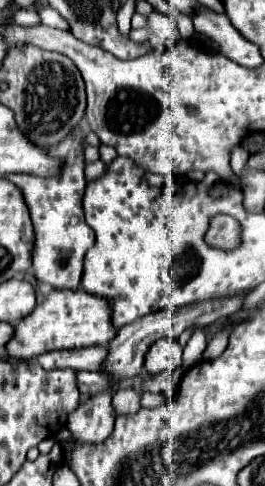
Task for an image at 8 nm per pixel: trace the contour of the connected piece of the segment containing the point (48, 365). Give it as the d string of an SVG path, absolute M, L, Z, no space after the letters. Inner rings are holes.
M105 346L73 348L73 350L53 350L37 356L37 362L45 370L53 368L73 368L73 370L99 370L105 358Z

